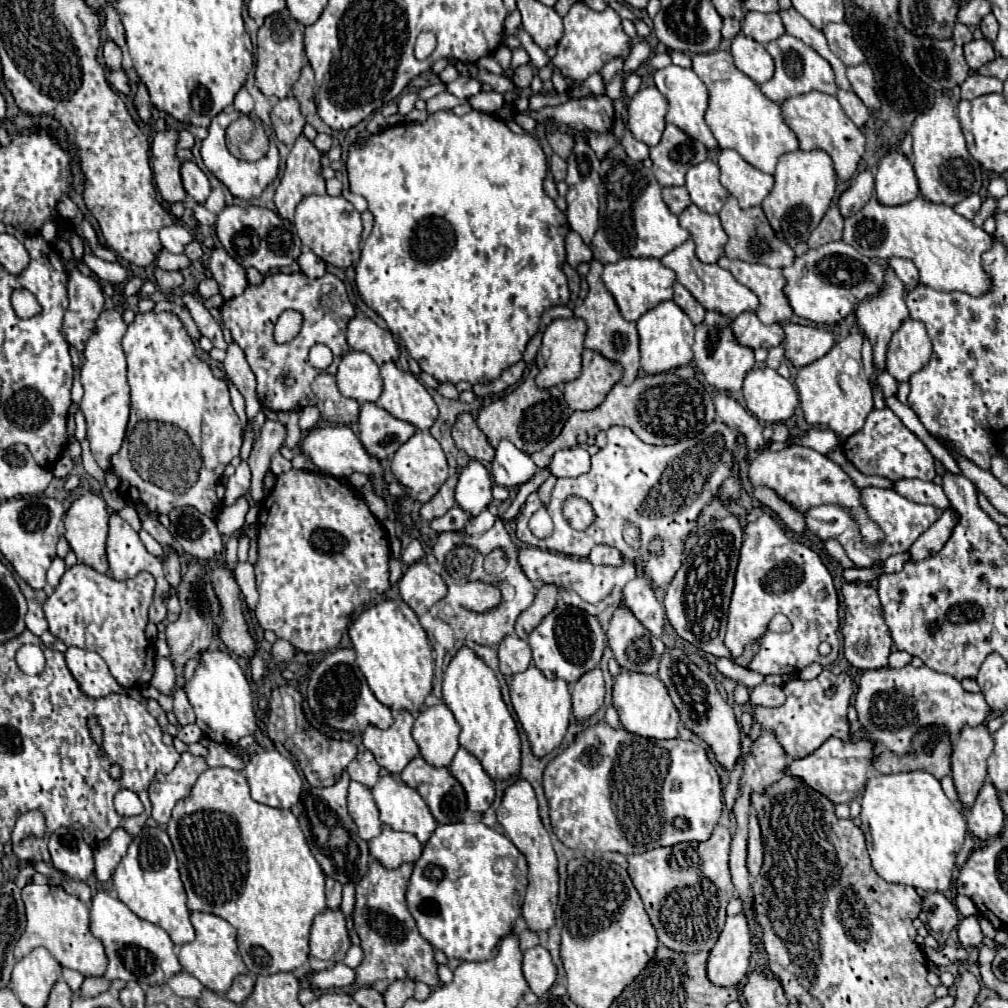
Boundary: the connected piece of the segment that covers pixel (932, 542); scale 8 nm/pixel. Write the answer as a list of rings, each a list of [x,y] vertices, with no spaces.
[[[946,509],[942,513],[942,517],[928,531],[924,531],[918,537],[918,541],[910,547],[912,559],[920,561],[920,559],[926,559],[926,557],[938,553],[944,547],[944,543],[950,539],[956,523],[958,523],[958,513],[954,509]]]

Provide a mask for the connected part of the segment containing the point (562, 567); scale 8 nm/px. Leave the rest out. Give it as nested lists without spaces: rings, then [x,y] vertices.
[[[522,547],[520,549],[520,565],[530,581],[540,585],[554,583],[558,587],[558,599],[588,611],[590,615],[602,615],[606,609],[616,605],[622,597],[622,587],[636,577],[636,565],[632,561],[624,561],[622,567],[610,565],[592,565],[588,559],[576,559],[560,553],[542,551],[536,547]]]

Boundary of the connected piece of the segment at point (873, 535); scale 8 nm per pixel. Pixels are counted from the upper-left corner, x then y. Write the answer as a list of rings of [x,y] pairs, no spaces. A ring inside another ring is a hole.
[[[790,445],[782,451],[762,449],[750,461],[748,477],[754,487],[766,485],[766,487],[774,489],[782,499],[786,499],[790,505],[794,505],[800,511],[808,511],[810,507],[818,507],[824,503],[838,503],[842,507],[848,507],[852,511],[852,515],[856,517],[856,521],[860,523],[860,531],[862,531],[866,543],[876,543],[884,537],[880,527],[868,519],[864,507],[860,505],[860,493],[858,493],[858,487],[852,483],[852,479],[840,469],[840,465],[836,465],[832,459],[828,459],[826,455],[822,455],[810,447]]]

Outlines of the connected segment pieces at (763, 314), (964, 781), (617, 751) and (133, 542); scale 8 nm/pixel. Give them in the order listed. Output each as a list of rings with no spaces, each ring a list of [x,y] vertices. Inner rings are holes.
[[[728,257],[718,259],[718,265],[730,271],[742,285],[746,285],[758,297],[760,305],[756,309],[756,315],[764,325],[784,323],[794,315],[782,291],[786,285],[782,277],[782,269],[772,269],[760,263],[732,261]]]
[[[986,725],[962,727],[960,739],[956,741],[952,753],[952,777],[960,801],[966,809],[972,807],[978,791],[988,777],[986,759],[992,753],[992,747],[992,735],[988,733]]]
[[[600,721],[596,725],[586,727],[582,733],[576,735],[576,739],[560,753],[556,755],[544,769],[544,793],[550,803],[550,821],[556,837],[570,849],[580,849],[580,851],[618,851],[622,855],[632,855],[632,853],[644,853],[654,847],[666,847],[666,845],[676,845],[682,841],[706,841],[710,839],[714,825],[718,823],[722,815],[722,783],[720,775],[716,771],[716,765],[708,759],[706,749],[694,741],[684,741],[684,739],[646,739],[646,737],[636,737],[634,733],[618,727],[610,727],[606,721]]]
[[[116,513],[110,515],[110,533],[108,533],[108,543],[106,543],[106,553],[108,553],[108,563],[110,563],[110,571],[114,575],[114,579],[118,581],[124,581],[124,579],[130,579],[130,577],[136,577],[138,573],[142,571],[148,571],[154,575],[156,579],[156,587],[154,587],[154,603],[152,603],[152,609],[148,611],[148,619],[152,623],[160,623],[164,617],[166,617],[166,603],[162,601],[162,593],[170,589],[168,581],[164,579],[164,573],[162,573],[162,557],[156,557],[152,553],[146,551],[144,543],[140,541],[138,533],[124,521],[120,519]]]

